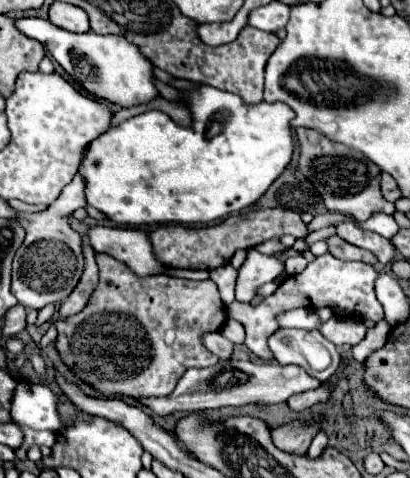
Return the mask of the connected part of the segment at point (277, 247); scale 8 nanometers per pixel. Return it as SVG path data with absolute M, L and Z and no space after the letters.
M272 238L272 240L266 240L264 244L258 244L256 250L262 254L278 254L278 252L286 252L288 248L280 242L280 238Z

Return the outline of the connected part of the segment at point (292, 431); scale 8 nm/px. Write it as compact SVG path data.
M310 422L308 426L280 426L272 430L272 442L276 444L276 448L288 452L288 454L306 454L308 446L314 438L314 434L320 430L320 422Z

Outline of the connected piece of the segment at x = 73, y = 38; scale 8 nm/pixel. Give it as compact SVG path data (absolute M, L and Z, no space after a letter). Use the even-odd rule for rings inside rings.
M20 18L16 28L28 36L36 38L46 46L52 58L88 92L96 98L104 98L122 108L130 108L142 102L148 102L158 96L156 86L152 84L152 64L140 54L140 50L126 42L124 36L100 36L94 32L74 34L60 30L48 20L42 18Z

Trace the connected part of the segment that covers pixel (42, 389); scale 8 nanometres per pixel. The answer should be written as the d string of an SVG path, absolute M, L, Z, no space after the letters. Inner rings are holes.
M18 382L12 398L12 418L18 426L58 432L64 418L58 414L58 394L42 384Z

